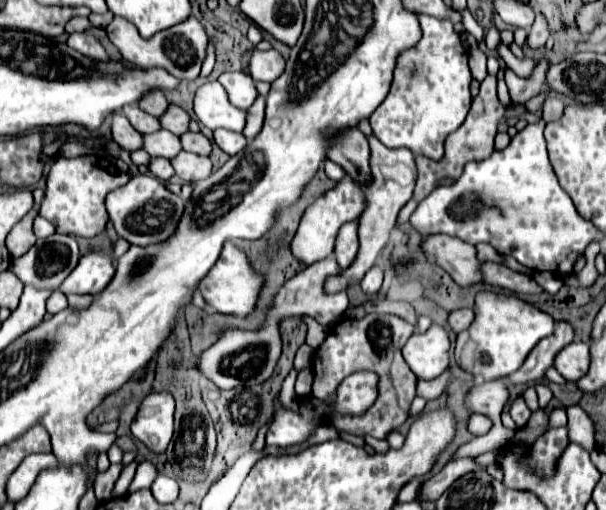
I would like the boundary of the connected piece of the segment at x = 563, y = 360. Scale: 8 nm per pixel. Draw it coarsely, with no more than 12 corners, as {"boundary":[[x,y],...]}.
{"boundary":[[584,342],[566,346],[554,362],[556,370],[576,382],[590,368]]}

